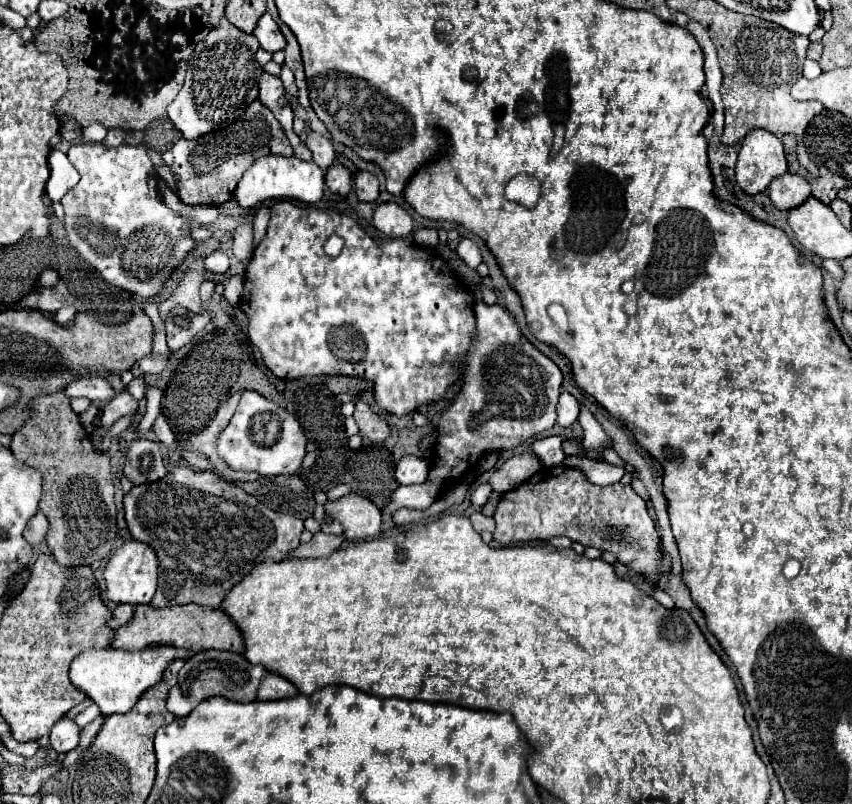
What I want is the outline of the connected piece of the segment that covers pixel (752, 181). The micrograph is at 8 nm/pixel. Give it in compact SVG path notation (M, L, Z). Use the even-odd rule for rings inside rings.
M750 130L744 136L736 162L736 182L746 194L764 192L786 170L786 156L778 136L768 130Z

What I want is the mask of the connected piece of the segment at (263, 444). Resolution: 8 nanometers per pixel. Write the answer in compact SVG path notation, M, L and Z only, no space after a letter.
M246 390L242 394L240 404L238 404L232 420L228 422L226 430L218 436L216 452L232 470L250 470L250 472L258 472L264 478L292 476L300 470L302 460L306 456L306 436L304 436L298 420L294 416L290 416L284 408L278 408L274 402L270 402L268 398L264 398L262 394L258 394L254 390Z

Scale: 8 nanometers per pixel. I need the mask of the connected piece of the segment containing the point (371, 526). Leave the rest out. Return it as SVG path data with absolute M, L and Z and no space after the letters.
M358 494L342 496L340 500L328 502L324 506L324 510L330 516L330 520L340 522L340 526L344 530L342 532L344 540L348 540L348 542L372 538L372 536L380 534L380 530L382 530L380 508L364 496L358 496Z

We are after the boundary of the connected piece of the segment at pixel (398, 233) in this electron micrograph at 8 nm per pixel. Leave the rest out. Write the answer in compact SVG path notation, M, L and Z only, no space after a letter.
M382 202L374 206L374 226L390 238L406 238L412 234L410 214L394 202Z

